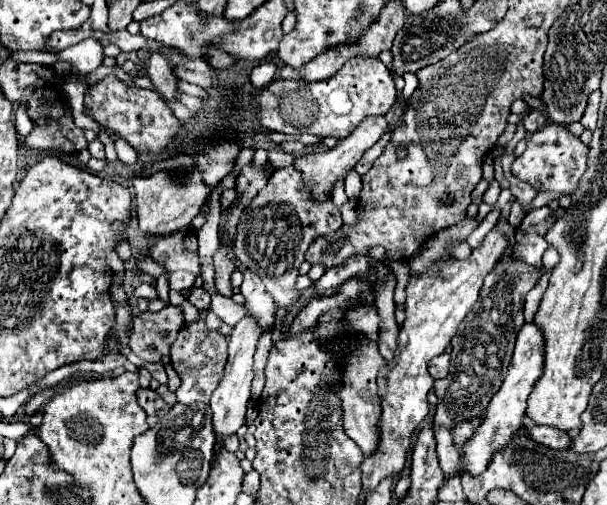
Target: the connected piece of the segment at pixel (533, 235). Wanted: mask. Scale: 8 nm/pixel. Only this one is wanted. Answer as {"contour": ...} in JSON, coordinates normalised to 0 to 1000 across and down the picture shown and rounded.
{"contour":[[[898,410],[868,422],[848,457],[845,509],[858,509],[871,525],[891,525],[891,509],[904,489],[898,477],[904,446],[911,446],[911,438],[904,438],[904,426],[898,430]]]}

